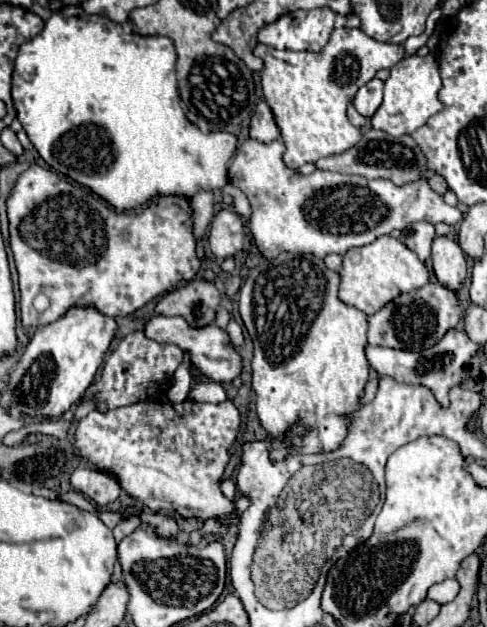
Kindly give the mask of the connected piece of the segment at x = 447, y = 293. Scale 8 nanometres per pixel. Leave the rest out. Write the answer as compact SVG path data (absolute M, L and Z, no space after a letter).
M435 281L435 283L429 283L427 287L421 287L419 291L399 295L399 299L387 303L381 311L371 315L367 337L373 347L423 351L435 345L449 329L457 327L461 317L463 317L463 305L457 291Z

